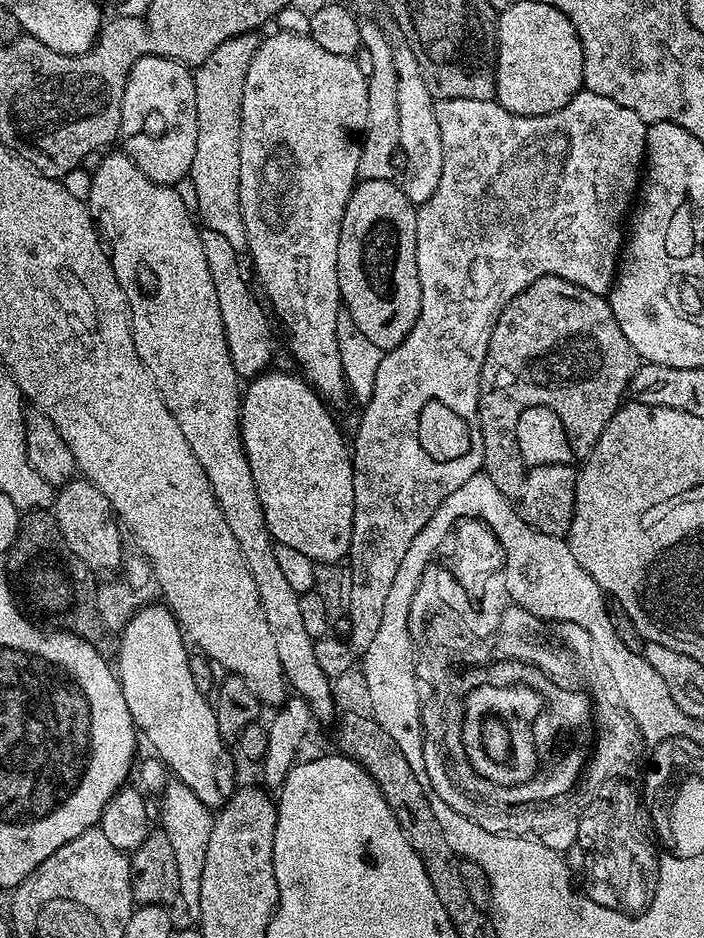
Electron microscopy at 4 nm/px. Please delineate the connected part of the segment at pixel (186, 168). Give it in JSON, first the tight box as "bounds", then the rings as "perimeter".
{"bounds":[118,56,198,186],"perimeter":[[[161,56],[138,58],[122,94],[118,144],[146,178],[173,186],[185,179],[192,171],[194,149],[198,146],[198,106],[193,69]]]}

